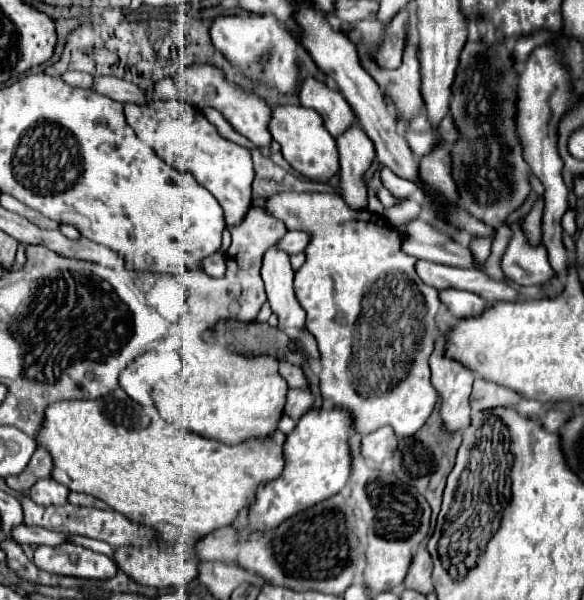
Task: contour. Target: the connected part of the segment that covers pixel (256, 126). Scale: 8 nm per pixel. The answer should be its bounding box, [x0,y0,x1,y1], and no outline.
[149,65,271,149]

